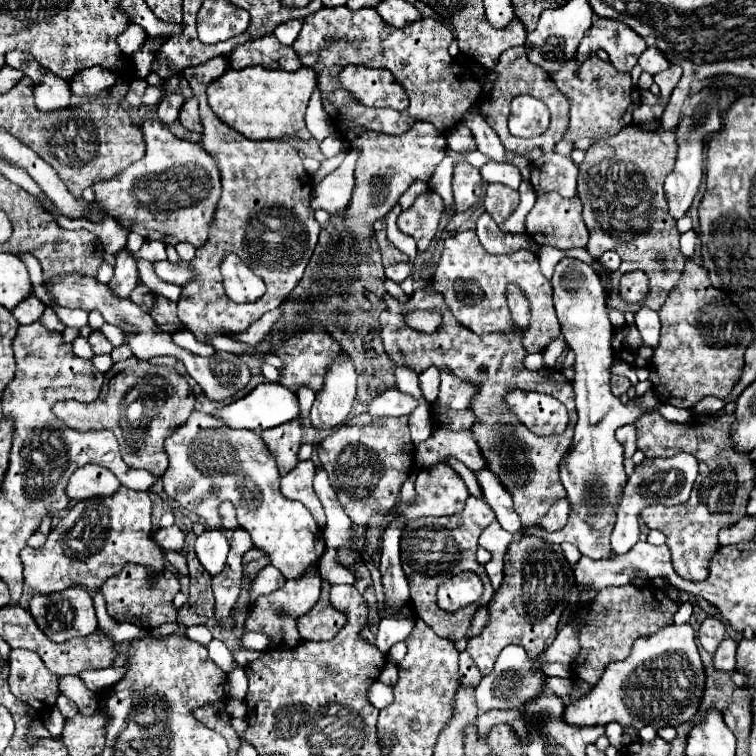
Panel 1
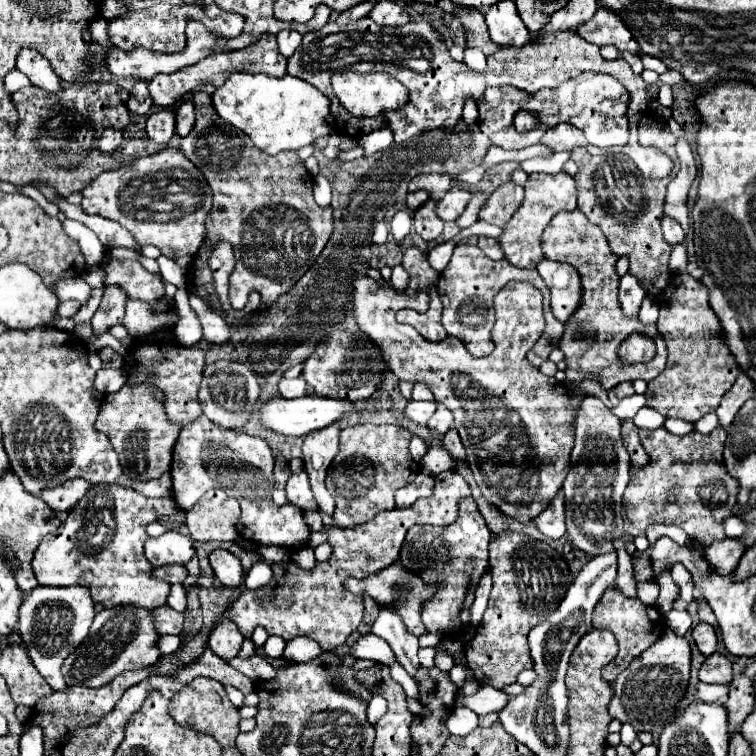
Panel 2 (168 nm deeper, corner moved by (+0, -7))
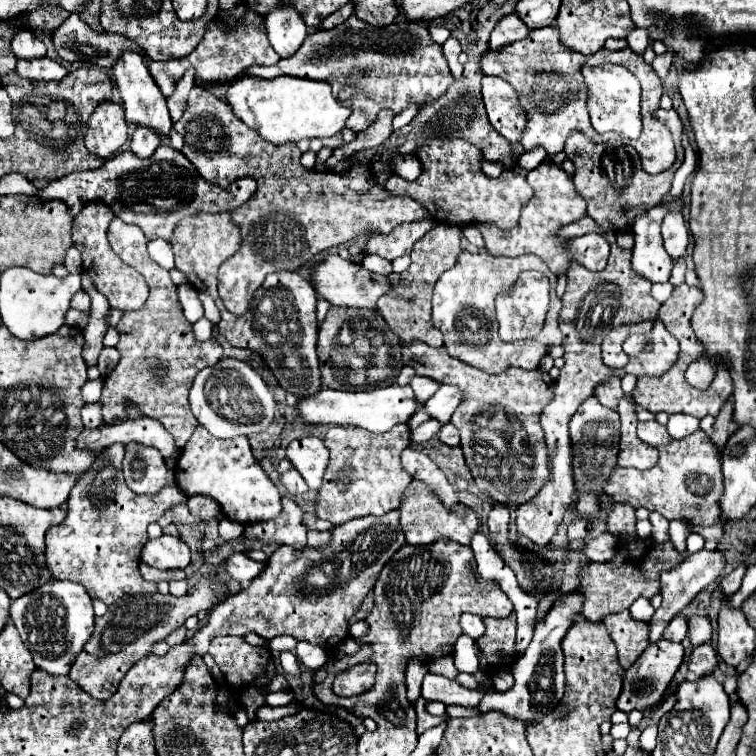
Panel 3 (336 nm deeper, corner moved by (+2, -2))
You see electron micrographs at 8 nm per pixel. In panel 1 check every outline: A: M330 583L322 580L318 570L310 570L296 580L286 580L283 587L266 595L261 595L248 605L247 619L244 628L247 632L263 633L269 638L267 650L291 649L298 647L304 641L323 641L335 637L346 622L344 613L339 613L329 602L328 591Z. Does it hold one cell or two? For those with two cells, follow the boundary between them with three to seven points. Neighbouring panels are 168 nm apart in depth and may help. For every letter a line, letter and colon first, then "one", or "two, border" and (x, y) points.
A: two, border (322, 580), (318, 599), (296, 622), (299, 635), (304, 640)

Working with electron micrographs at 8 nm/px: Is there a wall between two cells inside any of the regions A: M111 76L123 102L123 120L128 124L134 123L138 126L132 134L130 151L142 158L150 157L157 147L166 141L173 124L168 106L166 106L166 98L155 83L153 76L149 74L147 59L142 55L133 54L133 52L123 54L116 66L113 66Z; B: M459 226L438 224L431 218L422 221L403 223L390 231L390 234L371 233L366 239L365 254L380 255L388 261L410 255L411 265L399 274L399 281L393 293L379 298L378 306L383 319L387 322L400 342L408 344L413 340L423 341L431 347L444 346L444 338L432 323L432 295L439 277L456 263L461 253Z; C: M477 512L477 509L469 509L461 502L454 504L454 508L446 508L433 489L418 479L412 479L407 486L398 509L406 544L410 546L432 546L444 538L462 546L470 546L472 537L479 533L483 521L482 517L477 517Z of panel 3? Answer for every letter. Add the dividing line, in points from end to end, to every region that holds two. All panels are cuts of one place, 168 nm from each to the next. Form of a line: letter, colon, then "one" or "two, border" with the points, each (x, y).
A: two, border (138, 126), (151, 127), (165, 138)
B: two, border (435, 225), (412, 245), (410, 254)
C: one

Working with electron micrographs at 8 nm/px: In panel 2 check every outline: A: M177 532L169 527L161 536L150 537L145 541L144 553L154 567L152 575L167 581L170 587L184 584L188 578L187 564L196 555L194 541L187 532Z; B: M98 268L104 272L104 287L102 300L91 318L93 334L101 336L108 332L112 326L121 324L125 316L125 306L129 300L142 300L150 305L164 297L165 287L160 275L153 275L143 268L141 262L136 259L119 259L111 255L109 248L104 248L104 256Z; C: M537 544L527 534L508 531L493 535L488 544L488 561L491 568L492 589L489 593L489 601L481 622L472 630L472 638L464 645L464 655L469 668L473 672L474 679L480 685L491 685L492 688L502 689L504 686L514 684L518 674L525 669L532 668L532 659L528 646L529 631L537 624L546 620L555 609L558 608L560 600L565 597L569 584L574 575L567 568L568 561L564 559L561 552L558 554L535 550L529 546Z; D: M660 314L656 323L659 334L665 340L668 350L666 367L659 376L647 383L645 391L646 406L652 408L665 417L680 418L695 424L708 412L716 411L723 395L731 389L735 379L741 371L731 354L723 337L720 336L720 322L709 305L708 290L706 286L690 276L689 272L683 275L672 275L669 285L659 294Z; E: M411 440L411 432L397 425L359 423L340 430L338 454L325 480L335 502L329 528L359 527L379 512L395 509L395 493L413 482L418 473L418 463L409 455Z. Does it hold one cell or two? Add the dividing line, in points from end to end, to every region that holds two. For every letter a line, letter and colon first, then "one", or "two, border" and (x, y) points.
A: two, border (183, 565), (173, 563), (154, 567)
B: two, border (104, 286), (117, 285), (128, 300)
C: one
D: one
E: one

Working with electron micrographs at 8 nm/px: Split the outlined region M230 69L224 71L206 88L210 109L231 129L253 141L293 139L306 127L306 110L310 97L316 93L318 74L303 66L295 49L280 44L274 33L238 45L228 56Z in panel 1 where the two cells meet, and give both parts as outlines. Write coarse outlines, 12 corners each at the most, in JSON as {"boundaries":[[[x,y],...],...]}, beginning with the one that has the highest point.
{"boundaries":[[[274,33],[238,45],[230,69],[259,65],[295,72],[303,67],[295,49]],[[227,69],[210,109],[253,141],[306,127],[318,74]]]}

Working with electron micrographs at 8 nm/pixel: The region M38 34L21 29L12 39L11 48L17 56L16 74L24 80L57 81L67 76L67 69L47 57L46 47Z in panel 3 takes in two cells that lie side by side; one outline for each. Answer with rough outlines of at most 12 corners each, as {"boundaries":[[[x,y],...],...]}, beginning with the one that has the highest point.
{"boundaries":[[[21,29],[11,48],[18,60],[47,56],[38,34]],[[17,60],[16,74],[24,80],[57,81],[67,69],[57,60]]]}

